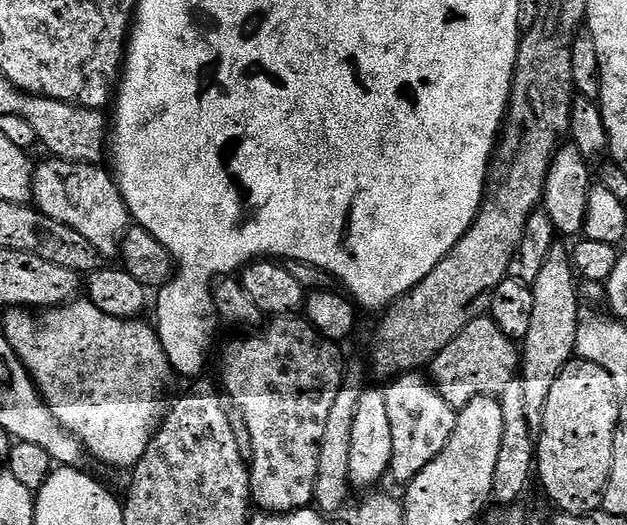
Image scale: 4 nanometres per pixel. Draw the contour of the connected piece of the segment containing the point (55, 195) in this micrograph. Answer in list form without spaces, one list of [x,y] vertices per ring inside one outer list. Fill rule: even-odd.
[[[49,157],[48,162],[44,162],[35,167],[32,175],[32,197],[35,209],[40,213],[50,216],[50,220],[58,220],[58,224],[66,224],[74,228],[74,232],[79,232],[98,248],[101,259],[108,260],[120,250],[120,241],[124,238],[128,226],[130,230],[130,215],[128,205],[122,196],[119,186],[116,185],[115,177],[103,165],[90,162],[67,162],[61,158]]]

